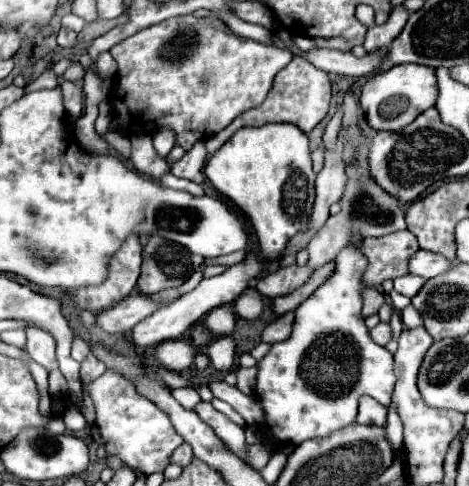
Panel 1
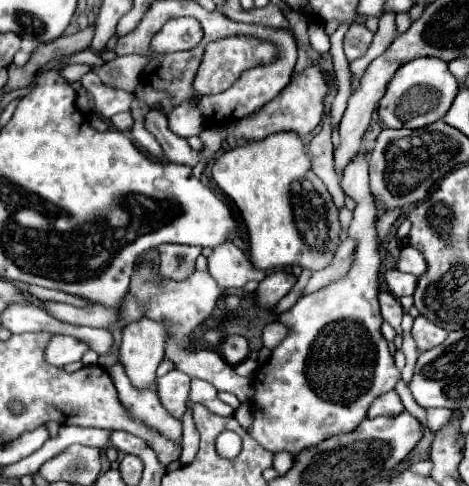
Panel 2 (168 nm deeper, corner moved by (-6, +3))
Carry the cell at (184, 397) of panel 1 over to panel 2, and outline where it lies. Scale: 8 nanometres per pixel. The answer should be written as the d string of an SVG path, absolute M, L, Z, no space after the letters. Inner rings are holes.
M192 404L186 407L186 413L182 417L182 455L180 455L180 465L192 463L194 455L198 453L198 431L192 421Z

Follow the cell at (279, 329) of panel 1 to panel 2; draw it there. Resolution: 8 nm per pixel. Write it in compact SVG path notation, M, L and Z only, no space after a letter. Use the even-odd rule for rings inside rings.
M274 321L270 325L264 327L264 333L262 333L262 341L264 341L264 347L268 349L274 349L286 335L290 333L290 329L286 325L282 325L280 321Z

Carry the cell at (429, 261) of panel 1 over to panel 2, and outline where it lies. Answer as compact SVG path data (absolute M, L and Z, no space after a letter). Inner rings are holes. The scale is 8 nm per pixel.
M408 245L408 247L404 247L404 249L402 249L402 253L400 253L398 269L400 269L400 271L404 271L404 273L412 273L412 275L420 277L420 275L424 275L424 273L426 273L428 265L426 265L424 255L422 255L418 249L414 249L414 247L410 247L410 245Z

